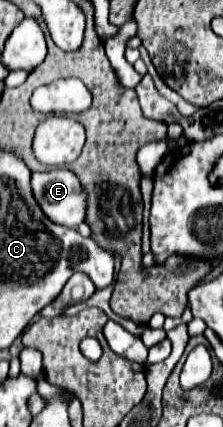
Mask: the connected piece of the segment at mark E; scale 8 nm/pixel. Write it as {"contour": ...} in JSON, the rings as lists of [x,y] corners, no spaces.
{"contour":[[[68,169],[32,173],[32,189],[48,219],[66,227],[78,227],[86,219],[88,195],[80,179]]]}

